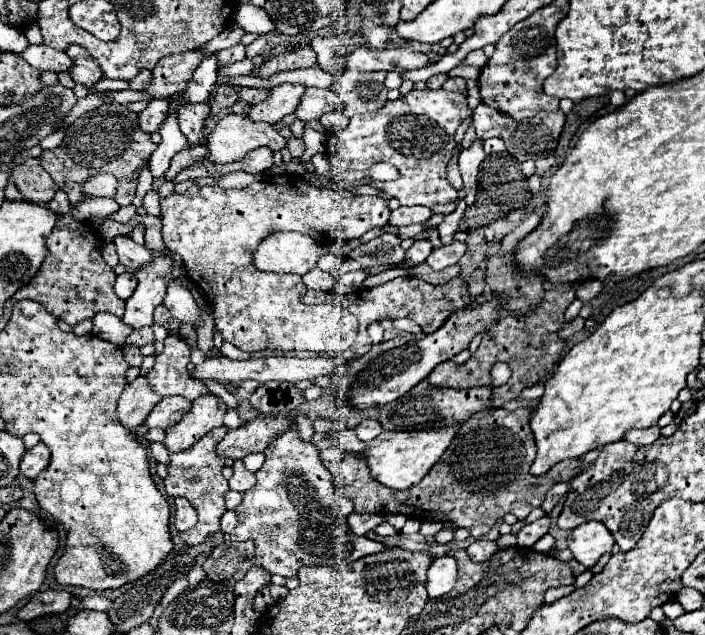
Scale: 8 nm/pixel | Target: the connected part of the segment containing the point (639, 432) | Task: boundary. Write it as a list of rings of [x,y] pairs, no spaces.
[[[655,425],[655,427],[649,427],[649,429],[629,429],[623,439],[635,443],[635,445],[649,445],[653,441],[657,441],[661,437],[661,429]]]

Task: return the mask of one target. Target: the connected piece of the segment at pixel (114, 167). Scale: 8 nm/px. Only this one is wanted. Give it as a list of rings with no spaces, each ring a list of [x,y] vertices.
[[[105,103],[95,111],[87,111],[73,125],[69,125],[63,143],[51,151],[41,153],[41,165],[59,185],[59,189],[67,193],[71,205],[81,203],[81,183],[85,179],[97,173],[115,175],[119,181],[115,201],[123,207],[131,205],[137,189],[139,171],[149,163],[155,147],[157,145],[151,141],[151,135],[139,129],[137,113],[117,103]]]

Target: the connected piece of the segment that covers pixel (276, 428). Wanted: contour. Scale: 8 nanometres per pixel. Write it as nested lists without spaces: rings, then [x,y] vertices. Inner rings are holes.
[[[255,417],[251,423],[241,425],[235,431],[229,431],[217,445],[217,453],[229,457],[233,461],[243,459],[245,455],[265,451],[271,439],[279,433],[291,429],[287,419],[273,419],[273,417]]]

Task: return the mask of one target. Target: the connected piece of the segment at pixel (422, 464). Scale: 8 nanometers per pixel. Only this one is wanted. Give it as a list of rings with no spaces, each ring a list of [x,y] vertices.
[[[443,427],[443,429],[429,429],[429,431],[383,431],[371,443],[363,443],[357,439],[357,435],[351,429],[345,429],[337,435],[337,441],[345,451],[365,457],[369,465],[369,473],[375,481],[379,481],[389,489],[409,489],[417,485],[439,461],[443,451],[453,441],[455,431],[457,427]]]

